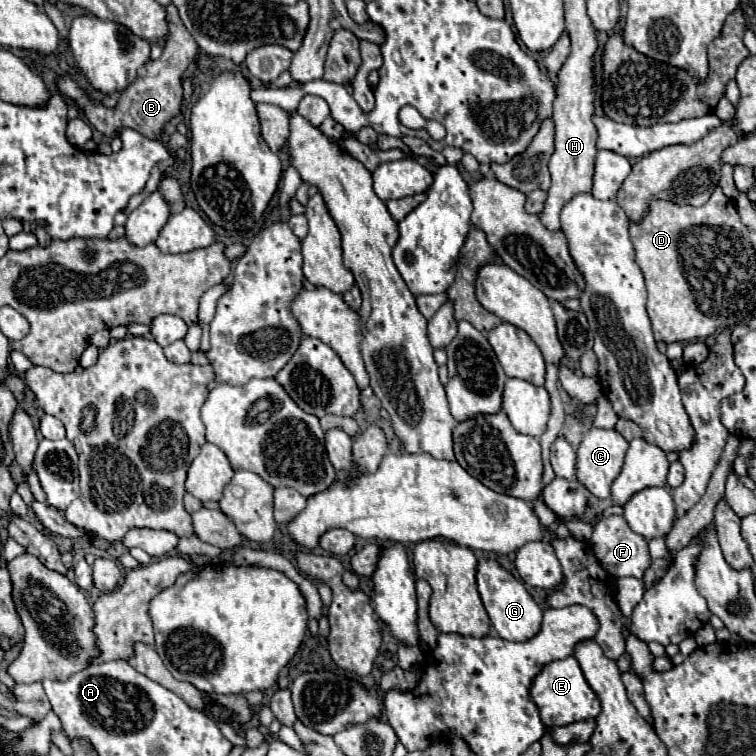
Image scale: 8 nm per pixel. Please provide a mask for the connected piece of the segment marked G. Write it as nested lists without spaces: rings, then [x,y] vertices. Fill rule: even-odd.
[[[482,559],[478,563],[478,591],[482,597],[482,603],[490,615],[490,621],[496,629],[496,633],[506,641],[524,641],[534,637],[540,631],[542,613],[544,609],[532,599],[528,589],[514,579],[510,571],[506,571],[496,559]]]

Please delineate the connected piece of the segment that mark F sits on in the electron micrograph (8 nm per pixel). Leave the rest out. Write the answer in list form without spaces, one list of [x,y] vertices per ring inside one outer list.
[[[610,515],[610,517],[600,517],[594,523],[594,533],[590,539],[594,555],[600,559],[600,565],[610,573],[618,577],[642,577],[644,571],[650,567],[650,551],[648,551],[648,541],[634,533],[626,519],[622,515]]]

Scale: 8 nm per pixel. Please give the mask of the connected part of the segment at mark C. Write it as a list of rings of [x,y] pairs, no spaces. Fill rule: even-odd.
[[[590,427],[584,437],[582,443],[578,447],[578,463],[576,463],[576,475],[578,481],[586,485],[586,489],[600,497],[606,499],[610,495],[610,487],[614,483],[614,479],[620,475],[622,465],[624,465],[624,455],[628,451],[628,441],[616,431],[616,429],[600,429],[600,427]]]

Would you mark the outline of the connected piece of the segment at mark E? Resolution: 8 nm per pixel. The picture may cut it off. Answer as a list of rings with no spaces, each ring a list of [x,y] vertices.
[[[570,655],[570,657],[562,659],[562,661],[548,663],[544,667],[544,671],[540,671],[540,675],[534,679],[532,689],[530,689],[530,697],[538,705],[540,717],[544,721],[544,725],[548,725],[548,727],[570,725],[574,721],[596,717],[600,713],[600,709],[602,709],[598,695],[592,691],[588,681],[584,679],[582,669],[580,669],[574,655]]]

